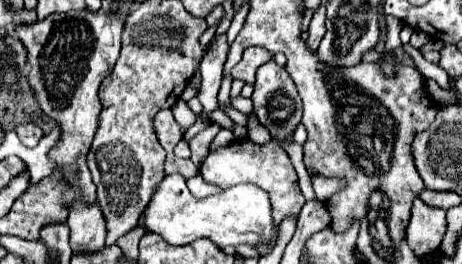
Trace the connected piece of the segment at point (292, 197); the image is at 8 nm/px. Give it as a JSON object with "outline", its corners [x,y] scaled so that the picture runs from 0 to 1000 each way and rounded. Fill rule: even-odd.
{"outline":[[[539,527],[504,534],[487,557],[474,557],[474,564],[457,572],[448,587],[448,602],[439,610],[431,655],[448,693],[470,701],[478,716],[504,708],[517,686],[522,693],[535,686],[535,693],[548,693],[548,701],[574,716],[582,731],[582,754],[587,754],[595,860],[604,860],[617,822],[643,822],[656,769],[660,769],[656,731],[652,731],[647,693],[643,693],[643,655],[630,625],[630,602],[600,534],[582,534],[582,542],[569,542],[569,549],[552,549]]]}

